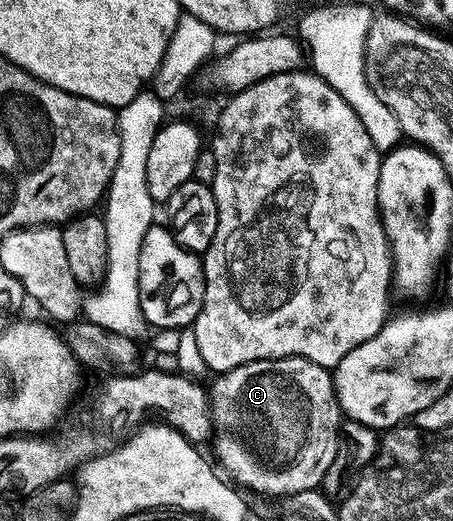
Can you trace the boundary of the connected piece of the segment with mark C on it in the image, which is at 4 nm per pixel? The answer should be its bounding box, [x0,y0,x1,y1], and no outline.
[210,356,342,498]

